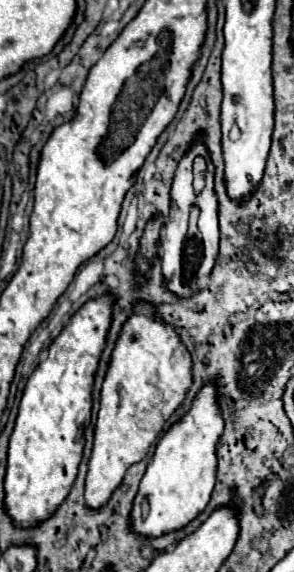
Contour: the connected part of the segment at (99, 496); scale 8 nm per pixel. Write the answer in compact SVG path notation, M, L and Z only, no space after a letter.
M138 302L112 352L112 362L102 384L100 412L94 432L94 448L86 474L86 506L100 508L126 470L140 462L150 444L162 432L170 414L182 404L192 384L192 358L172 326L154 316L146 302Z

